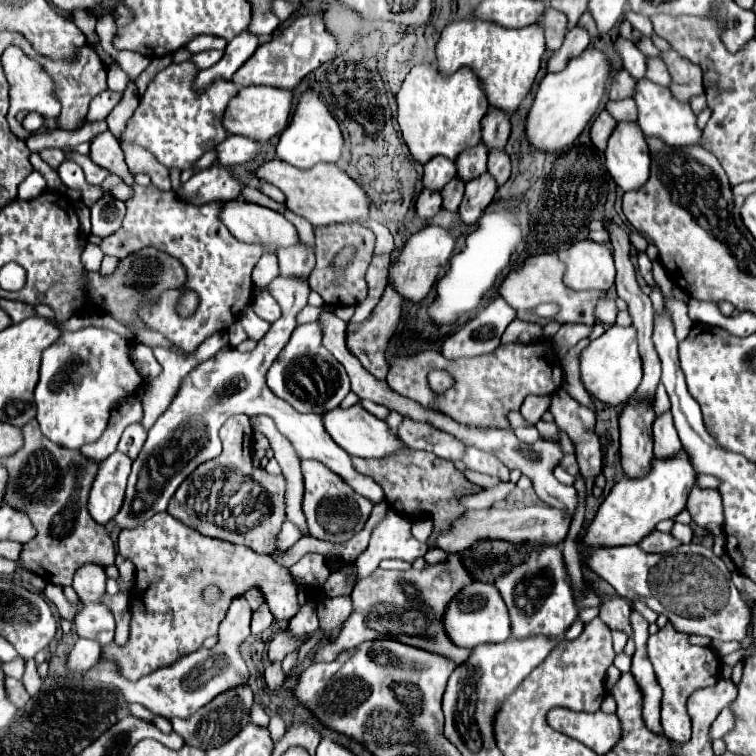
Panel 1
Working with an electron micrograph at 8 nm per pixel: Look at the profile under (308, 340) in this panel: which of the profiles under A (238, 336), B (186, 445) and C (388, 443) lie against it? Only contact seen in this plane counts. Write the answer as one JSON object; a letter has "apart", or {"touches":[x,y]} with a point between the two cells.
{"A":"apart","B":{"touches":[273,392]},"C":{"touches":[331,409]}}

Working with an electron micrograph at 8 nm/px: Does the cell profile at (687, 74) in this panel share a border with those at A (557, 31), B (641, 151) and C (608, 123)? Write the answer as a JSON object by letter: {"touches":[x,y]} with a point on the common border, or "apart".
{"A":"apart","B":"apart","C":"apart"}

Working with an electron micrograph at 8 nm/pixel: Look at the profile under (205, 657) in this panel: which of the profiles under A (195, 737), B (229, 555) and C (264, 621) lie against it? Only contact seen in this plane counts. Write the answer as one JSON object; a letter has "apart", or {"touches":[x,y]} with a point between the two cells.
{"A":{"touches":[209,702]},"B":{"touches":[148,674]},"C":{"touches":[250,624]}}

